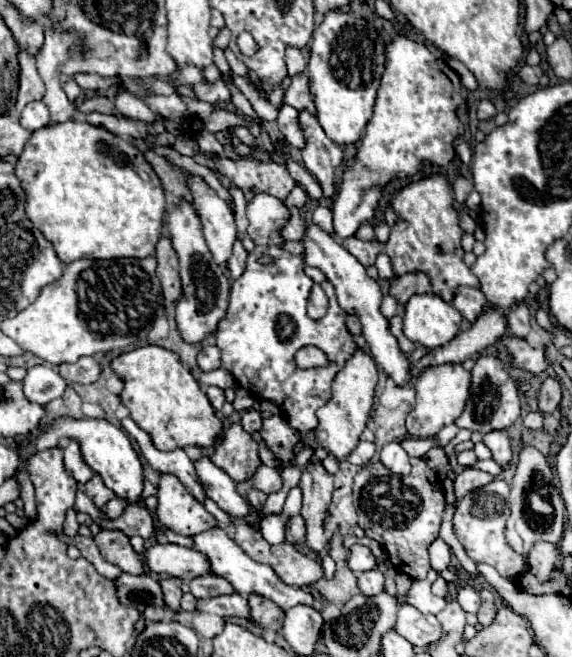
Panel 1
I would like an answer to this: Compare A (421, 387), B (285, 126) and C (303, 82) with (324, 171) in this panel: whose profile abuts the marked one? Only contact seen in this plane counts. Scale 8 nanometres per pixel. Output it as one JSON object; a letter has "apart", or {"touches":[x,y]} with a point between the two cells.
{"A":"apart","B":{"touches":[302,130]},"C":{"touches":[307,111]}}

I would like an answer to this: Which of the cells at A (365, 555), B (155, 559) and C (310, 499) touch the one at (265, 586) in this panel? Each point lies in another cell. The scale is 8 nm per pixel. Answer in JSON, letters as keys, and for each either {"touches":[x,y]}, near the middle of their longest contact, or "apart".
{"A":"apart","B":{"touches":[207,558]},"C":"apart"}

